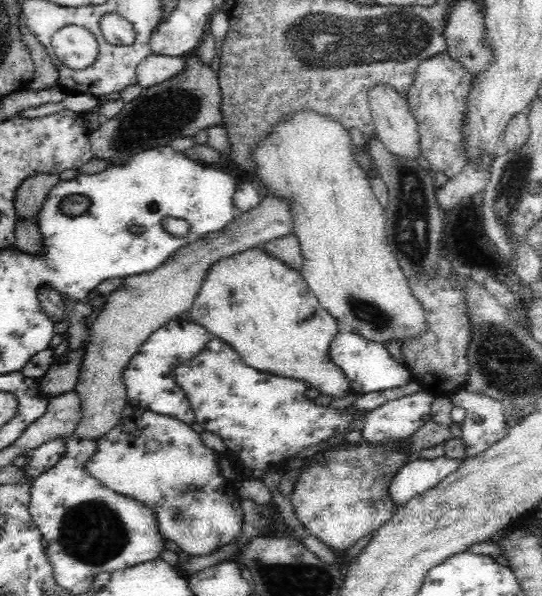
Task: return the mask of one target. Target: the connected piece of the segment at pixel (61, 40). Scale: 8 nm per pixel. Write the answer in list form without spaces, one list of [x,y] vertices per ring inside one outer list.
[[[67,25],[54,33],[52,46],[56,56],[70,69],[83,70],[97,57],[97,41],[92,33],[75,25]]]

